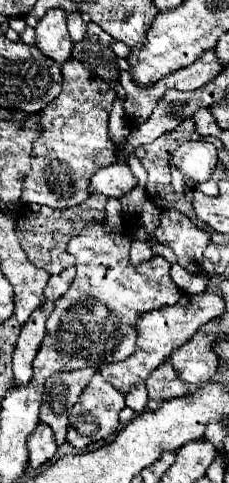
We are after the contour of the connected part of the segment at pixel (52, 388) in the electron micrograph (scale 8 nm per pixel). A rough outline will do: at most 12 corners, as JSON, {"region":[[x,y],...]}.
{"region":[[97,368],[47,378],[39,420],[65,442],[69,408]]}

